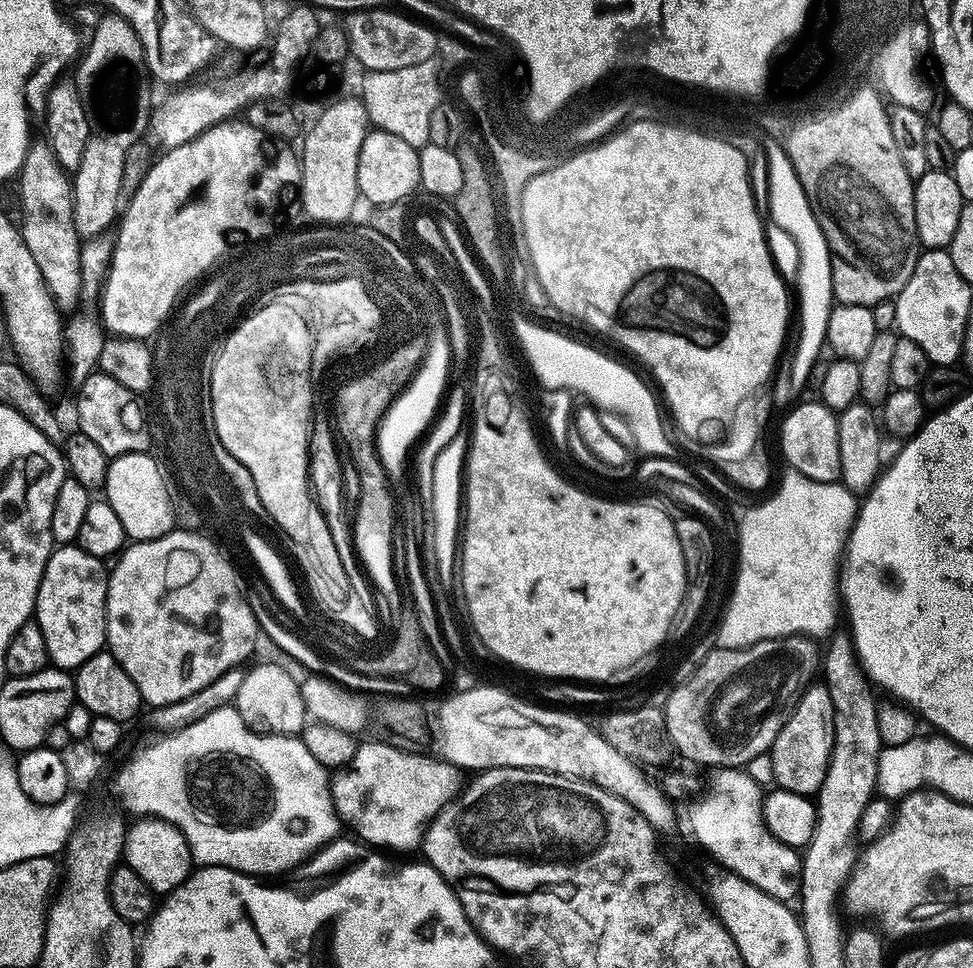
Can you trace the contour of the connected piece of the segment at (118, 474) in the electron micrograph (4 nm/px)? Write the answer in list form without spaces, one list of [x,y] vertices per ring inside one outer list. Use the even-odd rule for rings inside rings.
[[[143,451],[115,457],[109,463],[102,492],[108,504],[114,506],[129,541],[157,540],[173,531],[171,496],[163,480],[160,461],[155,455]]]

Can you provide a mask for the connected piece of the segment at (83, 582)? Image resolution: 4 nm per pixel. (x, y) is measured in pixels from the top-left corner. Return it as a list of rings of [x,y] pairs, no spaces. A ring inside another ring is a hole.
[[[75,543],[57,547],[46,562],[36,595],[34,623],[46,638],[48,659],[57,668],[81,668],[106,644],[108,630],[108,577],[105,561],[92,556]]]

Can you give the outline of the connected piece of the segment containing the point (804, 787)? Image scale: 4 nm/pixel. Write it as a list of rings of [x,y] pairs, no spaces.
[[[813,682],[800,696],[792,715],[780,727],[776,740],[770,745],[772,776],[777,789],[811,797],[819,793],[828,773],[828,763],[834,746],[834,702],[830,702],[828,688],[823,682]]]

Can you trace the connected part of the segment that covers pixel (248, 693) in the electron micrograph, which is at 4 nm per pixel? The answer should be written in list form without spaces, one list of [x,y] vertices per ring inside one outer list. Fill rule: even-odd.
[[[264,662],[245,671],[232,704],[243,724],[260,735],[296,736],[308,720],[300,684],[292,678],[285,665],[280,666],[272,662]]]

